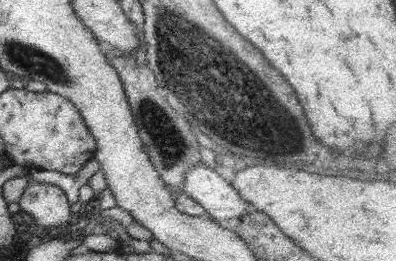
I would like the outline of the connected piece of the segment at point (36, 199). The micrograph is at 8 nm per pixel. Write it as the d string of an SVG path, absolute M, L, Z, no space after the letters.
M49 183L28 185L18 203L19 209L29 214L36 225L48 229L60 224L66 225L71 218L64 193L59 187Z

